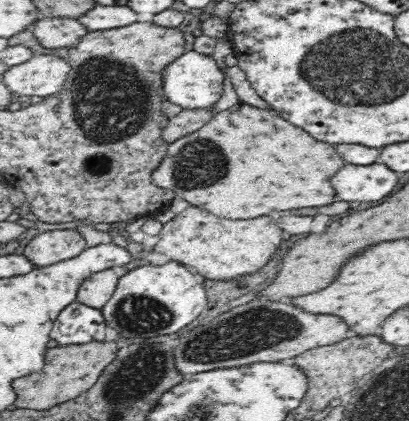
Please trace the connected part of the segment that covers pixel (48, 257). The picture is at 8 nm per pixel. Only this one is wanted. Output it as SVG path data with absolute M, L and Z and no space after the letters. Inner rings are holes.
M63 229L37 235L25 245L22 255L35 267L46 267L80 255L85 249L86 242L79 231Z

